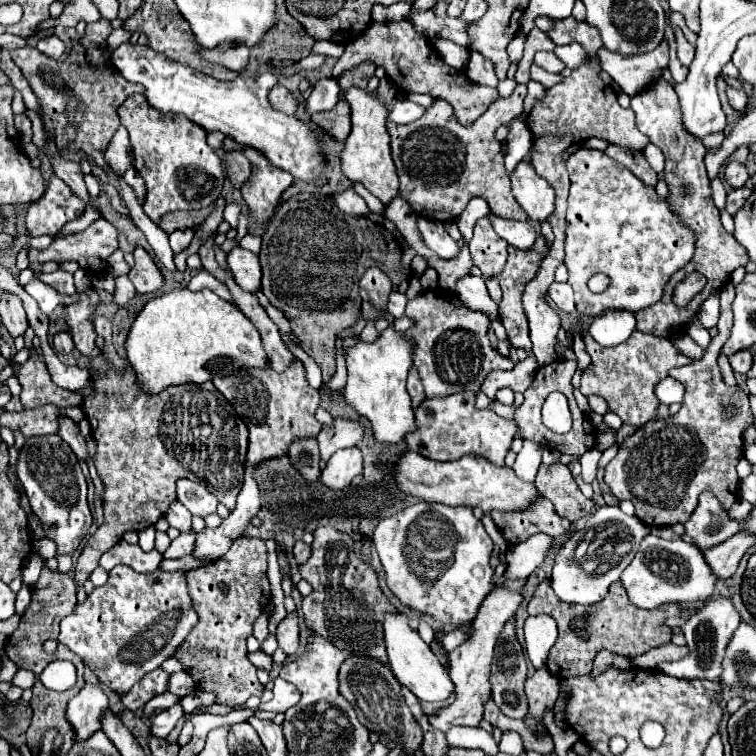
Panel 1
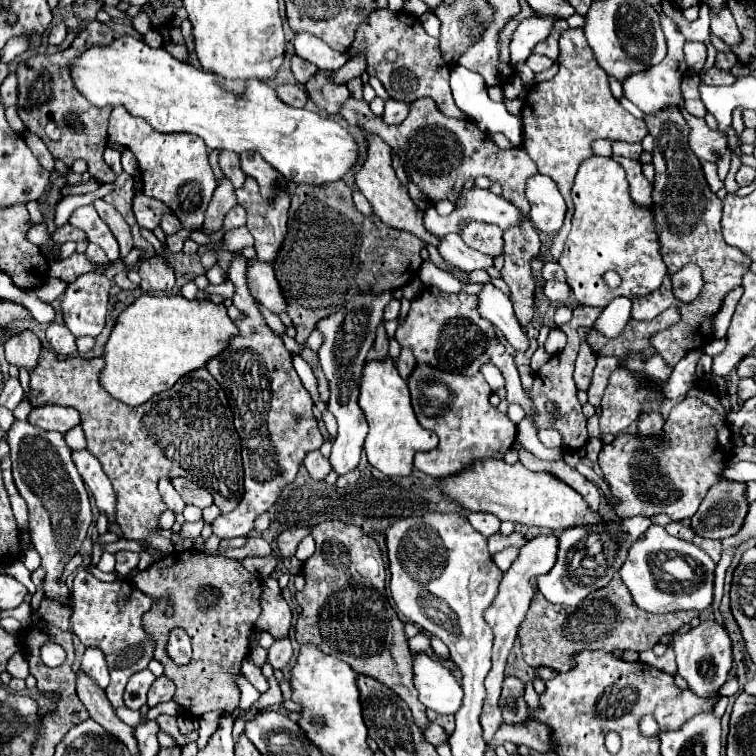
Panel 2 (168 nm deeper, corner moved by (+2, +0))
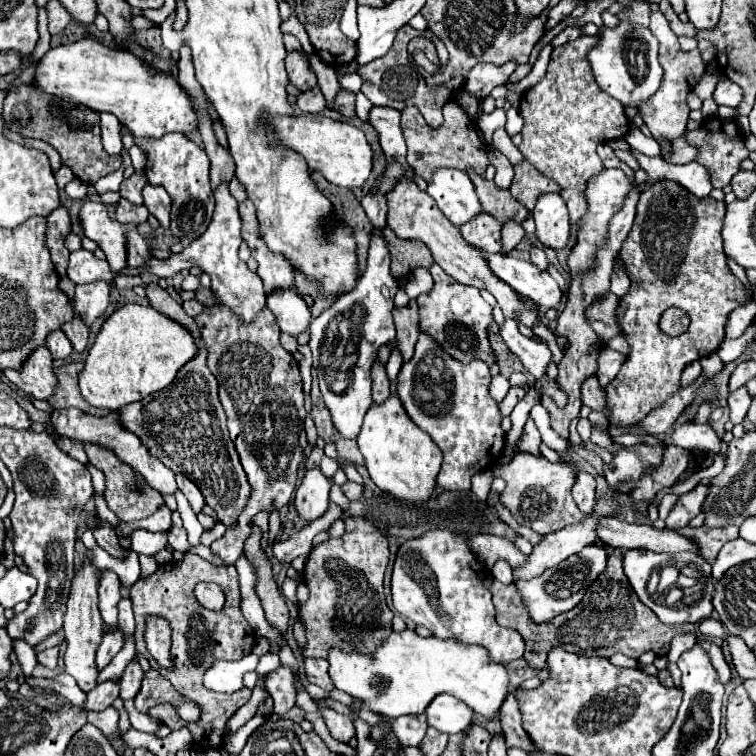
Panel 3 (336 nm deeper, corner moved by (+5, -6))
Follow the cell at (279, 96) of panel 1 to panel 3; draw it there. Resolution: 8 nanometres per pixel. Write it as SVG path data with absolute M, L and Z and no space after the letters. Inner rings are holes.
M315 87L311 91L299 93L295 99L295 105L301 113L321 113L325 109L325 97L319 91L319 87Z

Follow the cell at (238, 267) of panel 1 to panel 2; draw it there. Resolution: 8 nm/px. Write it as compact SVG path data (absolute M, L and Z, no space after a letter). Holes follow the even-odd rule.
M258 259L252 261L252 267L248 267L248 287L252 291L252 297L256 297L266 309L270 309L276 315L286 313L288 303L276 281L272 265L260 263Z

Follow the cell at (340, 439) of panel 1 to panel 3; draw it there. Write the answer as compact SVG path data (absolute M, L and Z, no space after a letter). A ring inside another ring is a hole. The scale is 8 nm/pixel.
M313 467L305 471L301 487L295 493L295 507L305 521L313 521L327 511L329 505L329 487L331 479Z

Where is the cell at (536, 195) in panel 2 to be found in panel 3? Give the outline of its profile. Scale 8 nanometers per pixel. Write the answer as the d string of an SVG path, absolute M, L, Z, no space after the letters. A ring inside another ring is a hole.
M545 193L539 195L533 219L537 225L537 239L551 249L563 249L569 239L569 215L565 201L559 193Z

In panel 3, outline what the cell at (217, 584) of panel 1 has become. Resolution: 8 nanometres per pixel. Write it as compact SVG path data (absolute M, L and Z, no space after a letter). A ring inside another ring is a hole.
M185 553L183 563L171 561L171 563L159 565L159 569L157 569L157 573L153 573L153 577L147 577L147 579L141 577L131 587L131 603L133 603L133 611L135 611L135 623L137 623L137 629L135 629L137 653L143 655L151 663L151 667L159 665L157 661L153 661L153 657L145 649L145 641L143 641L145 615L157 613L157 615L163 615L165 619L169 619L169 623L173 627L171 655L175 659L175 669L167 671L167 669L159 667L159 673L163 677L167 677L183 697L189 697L191 701L197 701L197 705L201 705L201 717L197 721L181 721L181 717L177 717L177 709L173 709L173 705L157 705L153 711L149 711L149 715L153 715L157 721L161 721L163 725L167 725L171 729L189 727L193 733L195 745L199 749L219 749L223 745L225 723L231 719L231 715L243 703L227 703L225 695L207 691L203 687L203 673L209 669L209 665L213 661L219 661L219 659L235 661L235 659L249 655L253 649L253 643L257 639L253 627L247 623L247 619L241 613L241 593L239 593L237 569L233 565L215 567L199 555ZM201 581L217 583L221 587L221 591L225 593L225 605L221 611L211 611L211 609L199 605L193 591L195 591L195 585Z

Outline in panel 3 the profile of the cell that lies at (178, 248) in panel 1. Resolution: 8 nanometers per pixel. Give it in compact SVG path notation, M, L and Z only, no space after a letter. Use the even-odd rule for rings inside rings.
M145 185L143 189L143 199L145 205L149 209L151 215L155 215L155 219L159 221L159 225L163 229L169 229L169 209L171 209L171 199L165 193L163 187L153 187L153 185Z

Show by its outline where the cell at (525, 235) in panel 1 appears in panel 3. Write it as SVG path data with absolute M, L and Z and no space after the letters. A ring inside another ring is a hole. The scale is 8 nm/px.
M439 169L433 175L427 193L437 201L439 209L455 227L461 227L465 221L477 217L477 213L483 213L473 183L463 171Z

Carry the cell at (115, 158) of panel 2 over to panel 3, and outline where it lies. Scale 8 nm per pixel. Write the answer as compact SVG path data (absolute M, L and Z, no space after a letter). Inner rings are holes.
M101 113L101 141L103 141L105 153L109 155L121 155L123 151L119 129L121 129L121 123L117 121L117 117L113 117L111 113Z

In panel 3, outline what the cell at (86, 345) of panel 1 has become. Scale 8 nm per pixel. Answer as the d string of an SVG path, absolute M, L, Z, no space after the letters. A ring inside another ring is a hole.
M99 281L99 283L89 283L89 285L77 285L73 307L87 327L91 327L93 321L105 313L107 305L109 305L109 285L107 283Z

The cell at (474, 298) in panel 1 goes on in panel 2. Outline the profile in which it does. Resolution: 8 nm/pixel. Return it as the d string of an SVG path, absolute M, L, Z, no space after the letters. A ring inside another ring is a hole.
M486 283L484 291L478 293L478 299L480 299L480 303L478 303L480 315L484 315L484 319L488 319L492 325L496 325L504 333L506 341L516 351L520 351L520 353L528 351L530 339L526 337L522 325L518 323L518 319L514 315L512 301L490 283Z

